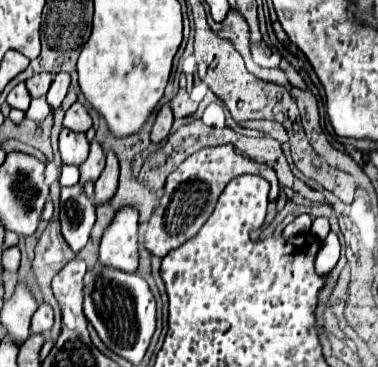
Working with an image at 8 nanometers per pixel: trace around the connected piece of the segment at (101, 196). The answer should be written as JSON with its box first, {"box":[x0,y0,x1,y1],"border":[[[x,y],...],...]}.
{"box":[95,152,119,204],"border":[[[107,152],[107,166],[103,170],[103,174],[97,178],[95,182],[95,204],[107,204],[117,190],[117,180],[119,180],[119,164],[117,164],[117,156],[113,152]]]}

